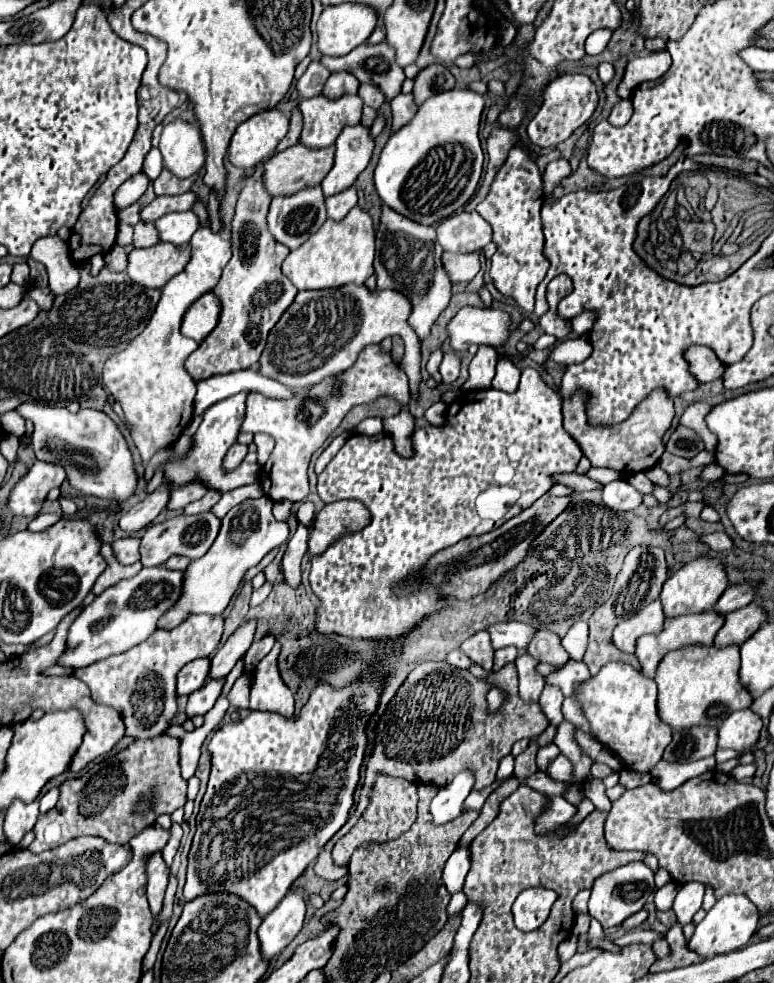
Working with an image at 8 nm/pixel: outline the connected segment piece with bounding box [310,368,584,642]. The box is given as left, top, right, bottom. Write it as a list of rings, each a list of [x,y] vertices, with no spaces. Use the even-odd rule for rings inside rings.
[[[524,368],[516,392],[506,394],[494,388],[462,392],[456,402],[450,404],[450,422],[444,428],[416,428],[412,438],[412,458],[400,458],[388,436],[352,434],[318,476],[318,494],[324,504],[348,498],[360,500],[370,510],[372,522],[362,532],[346,534],[322,556],[312,558],[310,586],[320,598],[314,624],[316,630],[320,634],[396,642],[412,632],[424,616],[432,616],[432,612],[446,608],[448,604],[438,594],[438,588],[432,588],[426,582],[416,582],[412,586],[402,584],[414,572],[420,572],[432,554],[454,546],[468,536],[492,532],[506,520],[532,506],[556,484],[554,474],[576,470],[584,454],[576,440],[572,440],[572,436],[564,430],[560,408],[560,392],[550,388],[534,368]]]

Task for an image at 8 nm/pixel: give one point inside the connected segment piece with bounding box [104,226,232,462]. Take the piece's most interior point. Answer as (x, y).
(147, 378)

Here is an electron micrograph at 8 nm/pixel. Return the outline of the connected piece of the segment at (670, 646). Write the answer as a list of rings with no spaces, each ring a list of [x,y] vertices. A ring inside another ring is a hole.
[[[714,610],[698,612],[696,616],[678,616],[678,618],[666,620],[662,632],[658,632],[658,634],[644,634],[642,638],[638,638],[636,656],[638,656],[640,664],[642,664],[642,674],[648,676],[648,678],[654,678],[660,660],[662,660],[670,650],[684,648],[684,644],[706,644],[706,646],[710,646],[710,644],[714,642],[714,636],[716,636],[716,632],[720,630],[722,624],[724,624],[724,616],[716,614]]]

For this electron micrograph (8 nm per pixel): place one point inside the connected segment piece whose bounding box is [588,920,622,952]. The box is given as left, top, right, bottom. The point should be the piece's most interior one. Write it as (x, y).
(596, 939)

